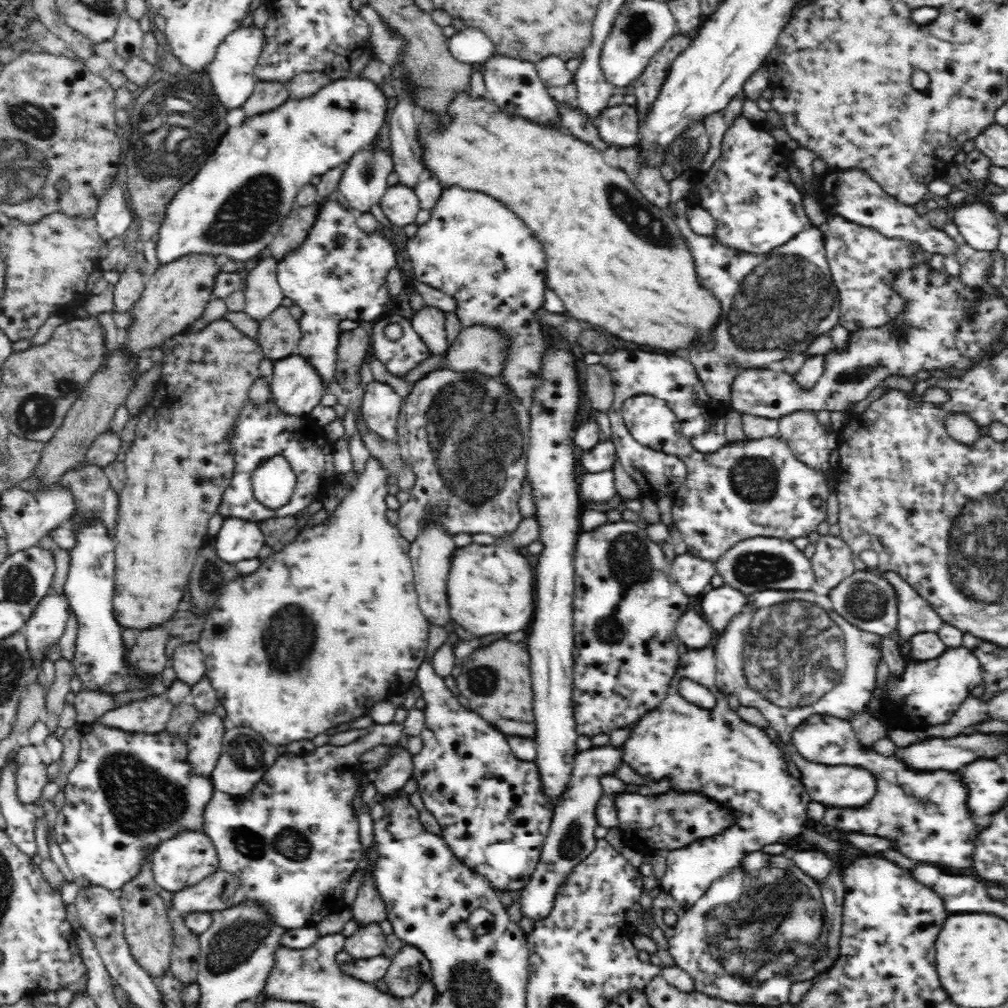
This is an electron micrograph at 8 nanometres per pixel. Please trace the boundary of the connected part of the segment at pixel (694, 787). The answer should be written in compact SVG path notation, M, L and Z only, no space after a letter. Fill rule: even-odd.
M688 648L680 654L679 663L670 681L667 693L652 710L637 718L630 724L630 734L626 742L618 746L621 762L626 762L636 774L640 774L648 782L660 782L664 778L670 781L670 789L677 793L696 793L708 801L717 803L721 809L730 812L734 824L710 836L690 842L688 846L668 850L664 853L667 870L660 880L661 889L670 893L678 905L692 906L712 885L722 876L730 874L732 868L740 868L744 858L750 852L758 852L768 844L792 844L804 832L808 824L808 804L810 796L802 786L800 779L794 778L787 769L782 752L774 746L770 736L764 729L758 728L752 722L744 722L740 714L730 708L727 695L716 685L716 659L714 648ZM690 678L710 689L716 697L716 704L711 709L700 709L699 706L685 700L678 692L678 681Z

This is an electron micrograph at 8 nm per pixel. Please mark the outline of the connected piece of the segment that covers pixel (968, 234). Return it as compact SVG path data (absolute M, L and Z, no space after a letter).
M982 203L962 205L953 214L956 230L976 250L996 250L1000 238L999 215Z

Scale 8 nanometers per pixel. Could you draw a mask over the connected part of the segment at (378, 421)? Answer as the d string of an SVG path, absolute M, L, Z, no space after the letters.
M378 380L365 386L360 415L370 433L384 440L396 439L396 423L403 400L386 382Z

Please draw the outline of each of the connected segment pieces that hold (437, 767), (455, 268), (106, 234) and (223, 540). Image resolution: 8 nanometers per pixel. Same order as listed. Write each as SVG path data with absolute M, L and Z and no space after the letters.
M424 657L417 670L416 685L425 701L425 726L422 729L422 750L412 756L412 776L418 781L418 792L426 807L443 827L442 836L451 850L470 867L479 871L496 890L519 890L534 873L540 861L554 814L541 792L540 779L534 761L523 761L512 752L504 733L494 730L479 714L464 708L440 677L432 658Z
M459 186L444 189L436 206L430 210L429 221L420 225L415 237L404 239L404 258L410 261L414 278L430 285L456 300L455 310L462 327L492 326L504 328L513 338L511 356L502 370L503 382L519 398L532 398L537 386L537 372L544 351L543 324L534 319L533 312L545 303L545 254L541 244L528 227L495 198Z
M118 180L100 198L100 206L96 210L94 219L97 222L100 238L104 241L120 238L130 228L134 218L128 209L126 197Z
M236 517L225 518L215 538L216 554L228 563L257 557L264 544L259 523Z

